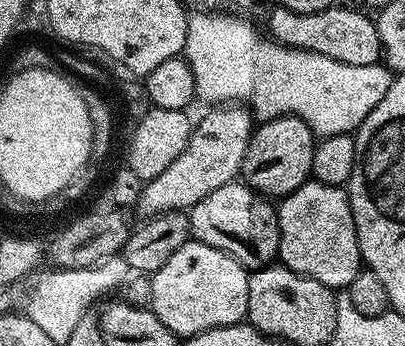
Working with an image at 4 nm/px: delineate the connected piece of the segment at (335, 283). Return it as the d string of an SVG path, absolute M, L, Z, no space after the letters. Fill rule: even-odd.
M308 180L296 188L296 192L281 199L276 209L280 228L278 258L281 265L300 276L320 280L320 284L335 292L350 287L364 263L356 240L356 224L352 220L349 193L340 186Z

